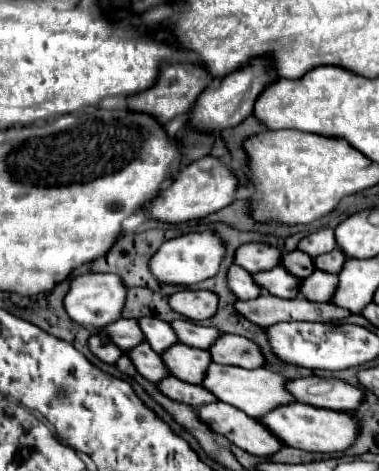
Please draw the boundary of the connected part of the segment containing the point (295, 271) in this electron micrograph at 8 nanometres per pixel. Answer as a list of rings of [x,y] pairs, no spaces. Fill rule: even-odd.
[[[292,251],[292,253],[284,253],[282,255],[282,265],[296,277],[304,279],[308,275],[312,275],[312,271],[316,269],[314,267],[314,259],[310,255],[306,255],[304,251]]]

